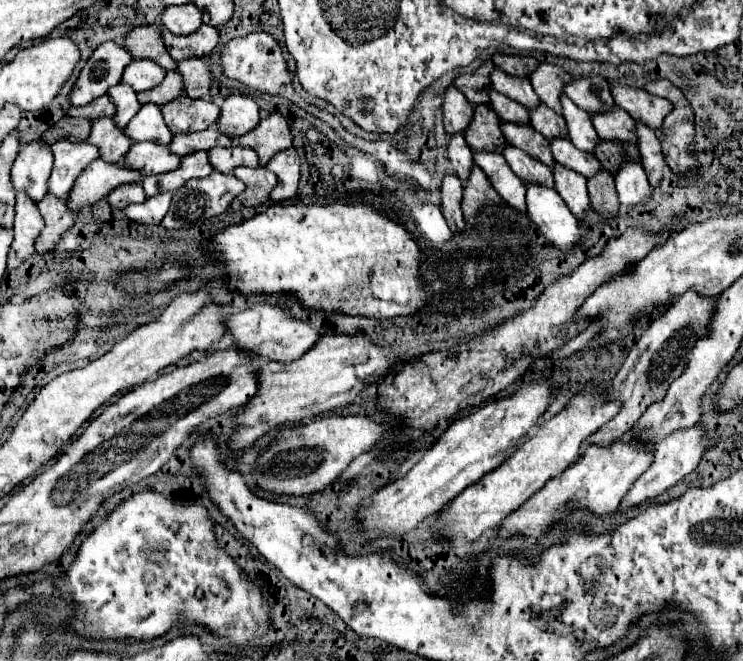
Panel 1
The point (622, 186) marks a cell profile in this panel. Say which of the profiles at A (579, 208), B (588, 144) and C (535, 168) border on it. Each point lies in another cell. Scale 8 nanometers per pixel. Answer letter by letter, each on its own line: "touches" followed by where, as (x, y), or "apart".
A: apart
B: apart
C: apart

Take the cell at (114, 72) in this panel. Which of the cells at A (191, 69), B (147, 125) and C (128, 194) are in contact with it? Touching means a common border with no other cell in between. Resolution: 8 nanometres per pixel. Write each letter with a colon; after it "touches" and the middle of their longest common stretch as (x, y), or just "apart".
A: apart
B: apart
C: apart

